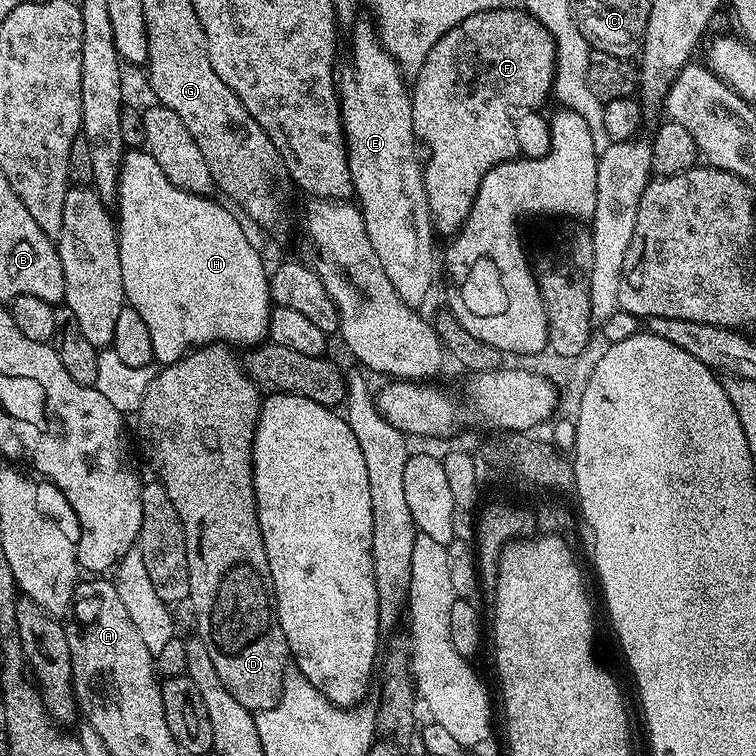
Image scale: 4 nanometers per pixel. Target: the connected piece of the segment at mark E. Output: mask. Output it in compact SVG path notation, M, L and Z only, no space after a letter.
M360 18L351 25L350 31L352 57L348 60L348 69L339 73L338 95L354 200L364 216L370 246L374 246L374 254L378 254L378 262L382 262L382 270L386 270L386 278L390 278L390 286L394 286L402 302L419 309L420 303L432 292L432 275L438 272L438 256L432 253L434 229L430 206L426 202L422 156L416 153L418 141L412 125L412 94L396 59L380 45L375 23Z

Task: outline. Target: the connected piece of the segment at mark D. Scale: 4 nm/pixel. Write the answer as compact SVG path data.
M203 344L200 348L193 348L185 352L184 357L173 364L165 364L156 373L156 377L146 387L145 397L142 398L138 411L140 417L140 448L148 455L150 463L156 467L155 475L160 485L170 494L170 502L174 502L174 510L178 510L178 518L182 518L182 526L186 534L186 562L190 570L190 594L187 603L192 604L192 612L196 615L195 635L206 646L206 654L210 654L210 662L214 662L214 670L218 670L218 678L222 678L224 685L254 714L262 710L270 710L278 702L284 689L284 671L290 667L288 643L286 634L282 634L282 626L278 622L276 613L276 599L272 593L272 579L270 566L266 562L266 546L262 542L262 530L258 526L258 510L256 509L256 495L254 494L254 478L252 477L252 447L254 434L260 417L260 402L262 393L252 379L244 372L244 365L232 353L229 345Z

